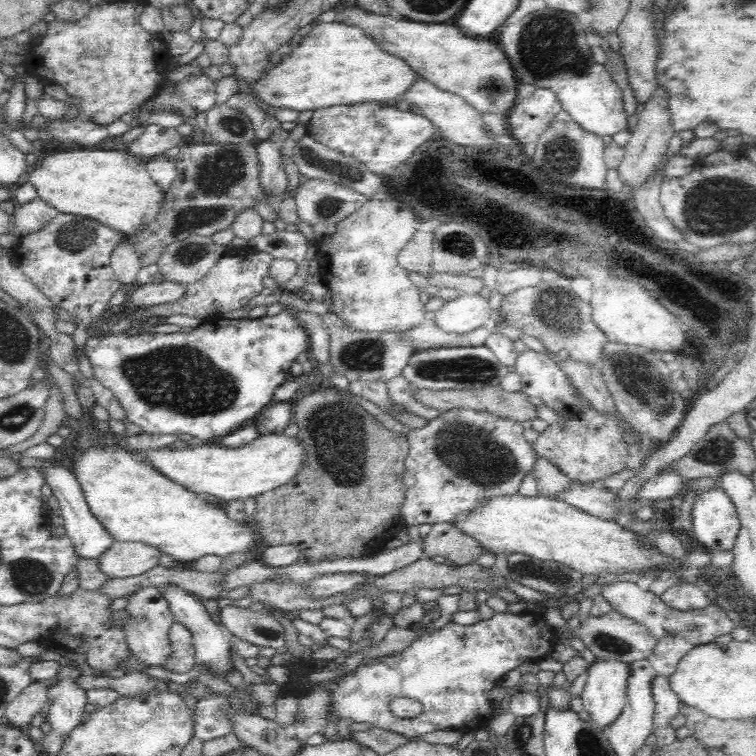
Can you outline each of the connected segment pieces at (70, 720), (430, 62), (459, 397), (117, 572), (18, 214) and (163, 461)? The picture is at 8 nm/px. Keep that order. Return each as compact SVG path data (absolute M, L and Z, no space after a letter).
M72 662L71 664L60 664L60 668L56 670L56 676L52 678L54 684L48 685L47 710L49 713L47 721L52 725L52 732L40 741L40 746L44 747L43 750L47 750L54 755L62 747L67 733L70 733L82 723L82 714L84 714L87 705L87 691L79 685L77 678L80 675L82 675L80 667L72 664Z
M341 3L334 6L339 8L338 21L359 26L369 32L383 48L390 54L403 58L414 70L420 74L420 78L435 84L442 90L461 96L466 103L474 107L482 114L499 114L506 118L516 104L516 90L519 81L514 74L514 69L507 59L506 53L492 42L472 40L466 38L458 28L444 26L444 24L426 24L404 19L395 19L389 15L376 16L356 7L346 8Z
M500 385L484 386L484 388L456 388L442 390L416 389L413 390L414 398L426 408L434 408L448 412L449 410L468 409L476 412L486 412L494 415L494 417L512 419L516 422L524 422L525 420L534 420L538 417L537 407L530 403L528 397L520 392L507 392Z
M113 541L96 559L98 569L109 579L140 576L158 565L160 552L144 543Z
M39 197L23 205L16 205L12 214L11 233L18 238L30 235L49 224L59 214L56 208Z
M283 432L274 434L260 434L256 440L240 448L228 448L224 446L196 446L196 448L184 448L184 450L171 450L159 448L151 451L144 451L144 456L148 464L167 476L170 480L181 484L184 488L190 489L199 496L210 494L214 498L220 498L225 502L235 500L254 499L262 493L268 493L275 488L288 484L303 467L304 464L304 446L296 434L288 436Z

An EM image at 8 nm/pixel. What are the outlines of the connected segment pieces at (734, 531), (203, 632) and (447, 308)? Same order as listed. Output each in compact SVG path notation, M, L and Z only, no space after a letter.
M723 487L705 492L705 495L696 499L692 518L692 532L705 549L733 550L741 522L732 499Z
M166 585L162 594L169 600L170 610L172 611L174 622L184 624L189 628L189 631L193 636L194 645L194 664L201 664L204 666L204 670L212 675L212 677L218 677L218 679L224 679L229 673L235 670L231 663L231 641L222 633L222 630L214 622L212 617L206 611L206 607L189 593L186 593L183 588L176 585Z
M462 293L435 312L436 324L450 334L468 334L491 323L490 305L478 294Z

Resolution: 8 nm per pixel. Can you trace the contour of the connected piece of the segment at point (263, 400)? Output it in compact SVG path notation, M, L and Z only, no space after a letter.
M291 310L254 320L212 318L190 333L103 333L86 342L86 357L92 365L92 378L108 388L126 411L127 420L146 434L188 434L198 440L228 436L252 422L275 402L276 389L286 382L290 368L309 349L308 331Z

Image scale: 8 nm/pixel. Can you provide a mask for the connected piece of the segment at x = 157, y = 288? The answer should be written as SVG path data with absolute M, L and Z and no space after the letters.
M171 281L149 283L136 288L128 297L128 301L137 308L148 308L175 302L186 293L186 285Z

